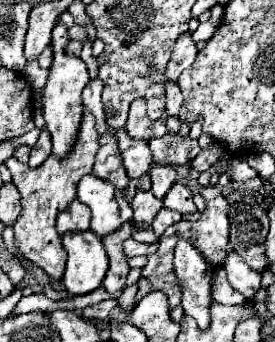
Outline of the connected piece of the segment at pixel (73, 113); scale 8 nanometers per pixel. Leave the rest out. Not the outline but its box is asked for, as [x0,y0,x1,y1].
[42,20,90,158]

